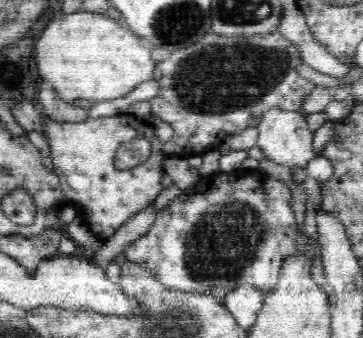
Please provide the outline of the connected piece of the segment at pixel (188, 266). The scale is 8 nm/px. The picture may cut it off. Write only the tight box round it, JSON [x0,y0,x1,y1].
[117,168,300,300]

